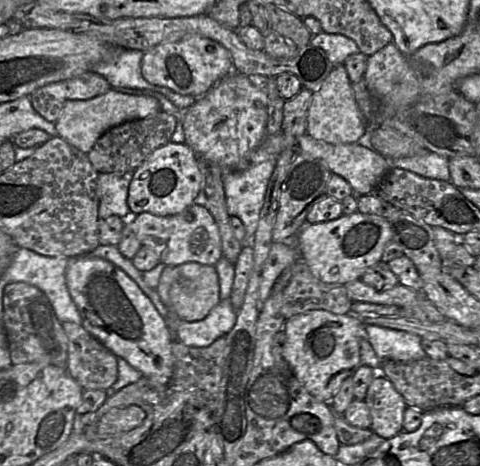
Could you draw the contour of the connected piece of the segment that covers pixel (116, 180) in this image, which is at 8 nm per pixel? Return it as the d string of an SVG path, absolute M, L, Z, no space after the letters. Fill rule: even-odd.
M134 171L99 173L97 195L99 197L98 216L100 219L117 215L129 219L134 216L127 204L128 190Z

